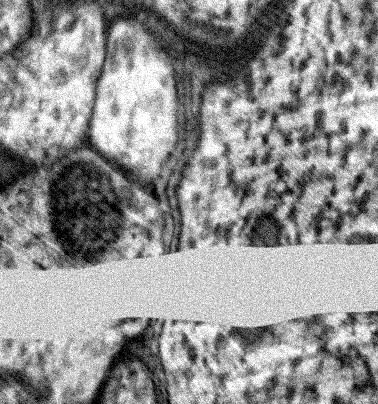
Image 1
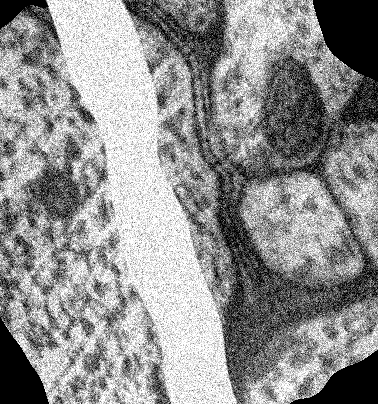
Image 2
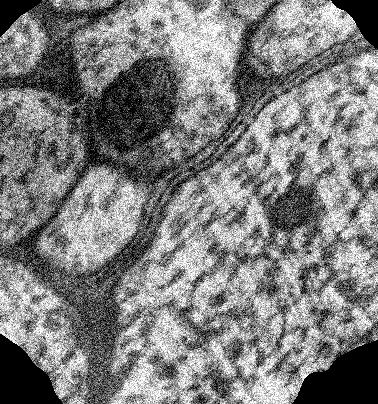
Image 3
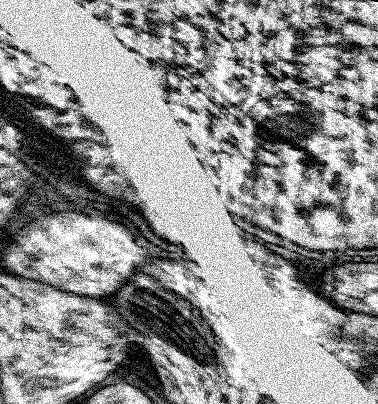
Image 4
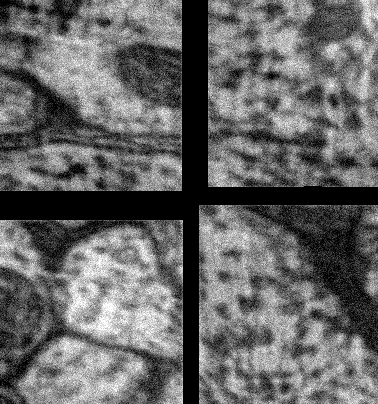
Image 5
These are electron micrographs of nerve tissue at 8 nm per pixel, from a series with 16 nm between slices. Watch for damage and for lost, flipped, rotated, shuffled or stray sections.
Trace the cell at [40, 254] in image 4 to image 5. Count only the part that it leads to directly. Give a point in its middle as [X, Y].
[62, 378]

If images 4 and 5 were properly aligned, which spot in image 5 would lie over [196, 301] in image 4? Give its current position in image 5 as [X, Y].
[143, 100]

